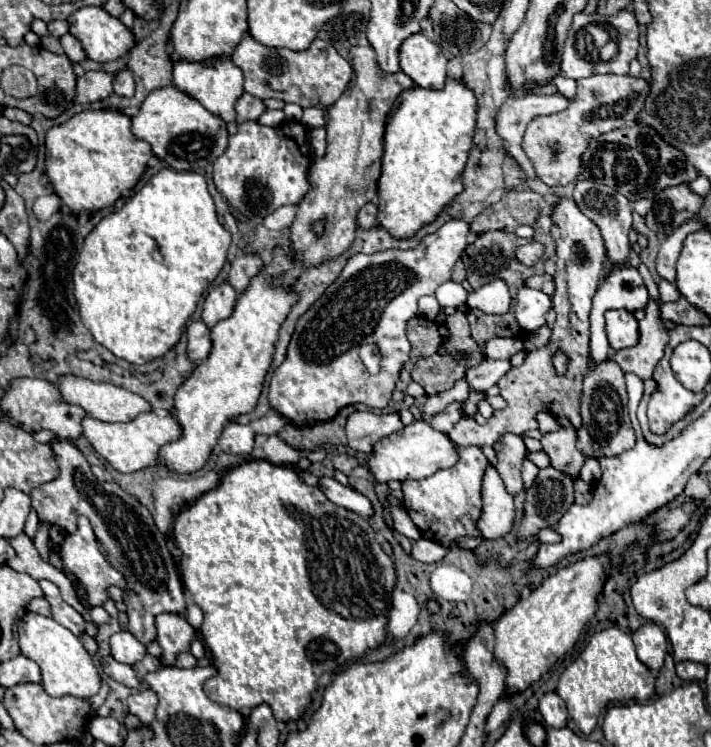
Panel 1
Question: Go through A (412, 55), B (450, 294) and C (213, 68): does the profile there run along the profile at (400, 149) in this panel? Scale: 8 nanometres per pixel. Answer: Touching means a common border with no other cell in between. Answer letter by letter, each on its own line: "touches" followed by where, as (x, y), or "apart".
A: touches (432, 88)
B: apart
C: apart

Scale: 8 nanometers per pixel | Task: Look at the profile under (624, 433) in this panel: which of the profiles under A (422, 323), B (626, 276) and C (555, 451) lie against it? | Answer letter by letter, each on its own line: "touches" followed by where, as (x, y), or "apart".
A: apart
B: touches (600, 360)
C: touches (578, 446)

